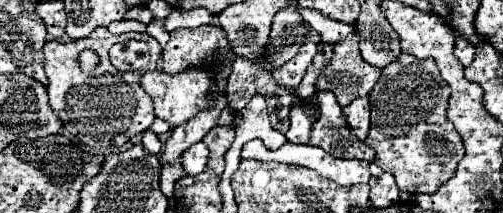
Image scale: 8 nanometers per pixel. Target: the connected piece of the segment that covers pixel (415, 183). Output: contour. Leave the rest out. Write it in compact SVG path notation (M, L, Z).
M401 53L381 71L379 81L369 93L371 131L365 143L377 153L373 163L389 171L403 193L437 193L465 155L463 139L447 119L449 95L449 85L443 83L437 63L431 57L415 59L407 53Z

